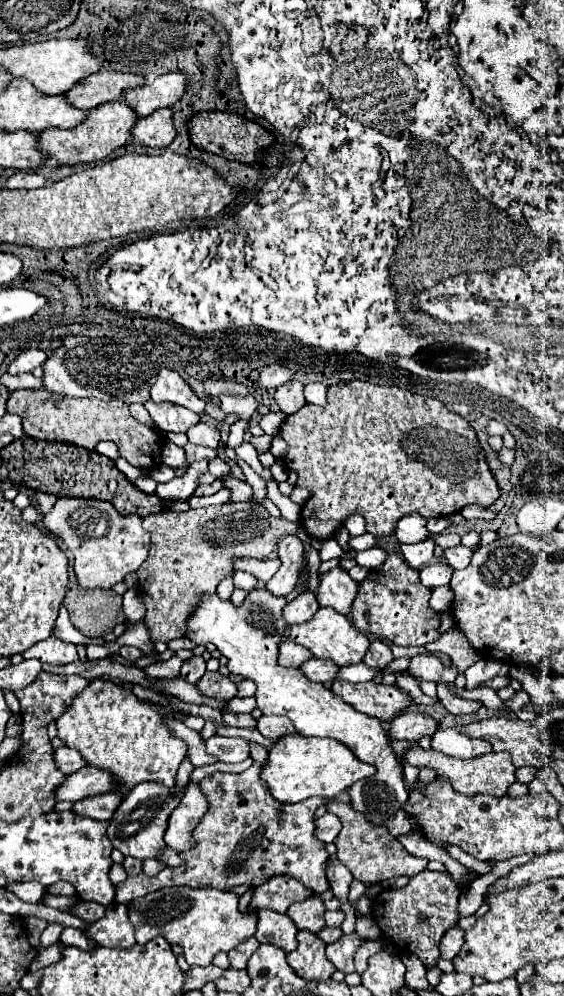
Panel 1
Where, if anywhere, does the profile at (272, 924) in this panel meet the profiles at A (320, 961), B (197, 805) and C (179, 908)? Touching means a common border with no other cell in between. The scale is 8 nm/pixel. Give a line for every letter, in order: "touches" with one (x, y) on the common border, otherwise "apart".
A: touches (297, 943)
B: apart
C: touches (256, 923)

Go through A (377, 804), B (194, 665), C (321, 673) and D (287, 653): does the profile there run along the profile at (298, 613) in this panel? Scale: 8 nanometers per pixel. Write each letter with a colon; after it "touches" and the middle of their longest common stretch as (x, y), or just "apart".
A: touches (281, 616)
B: apart
C: apart
D: apart

